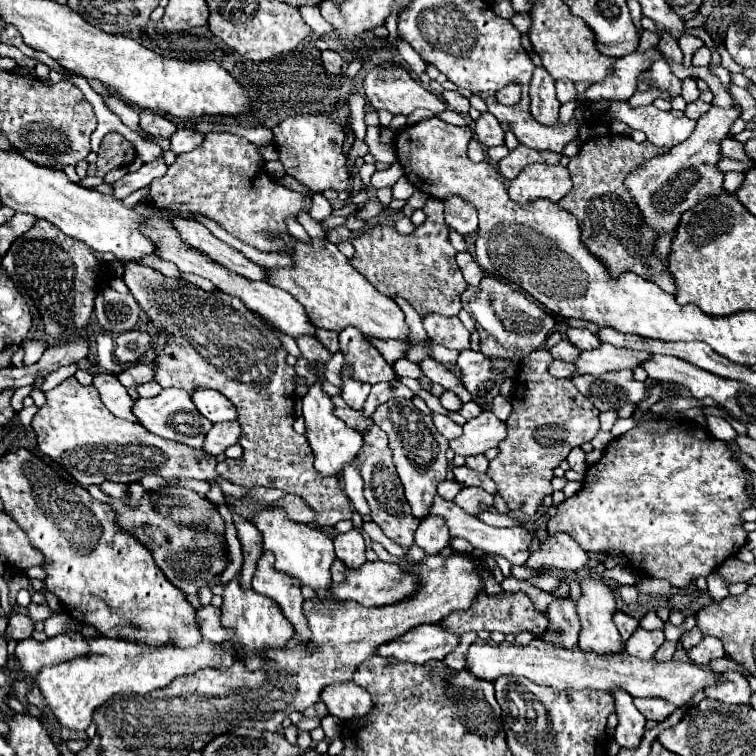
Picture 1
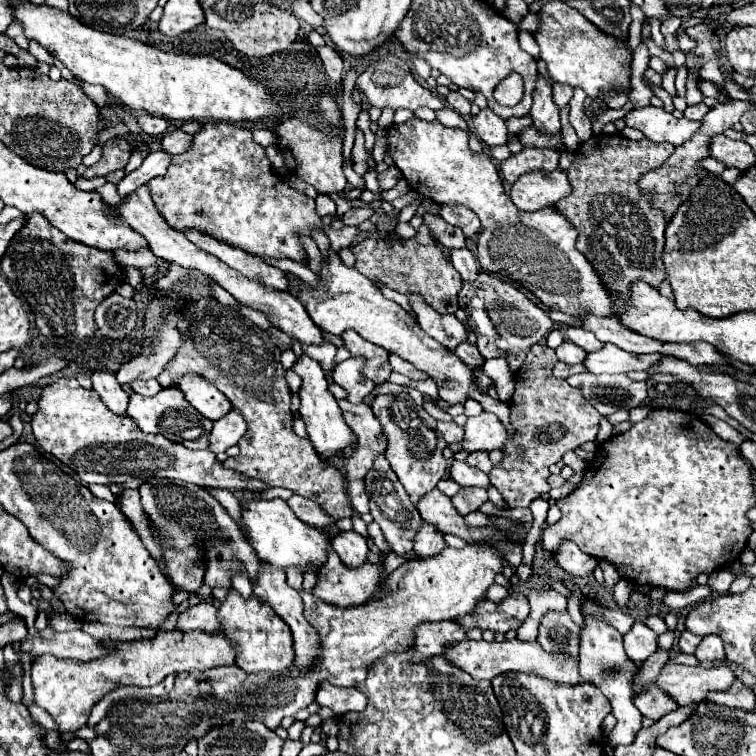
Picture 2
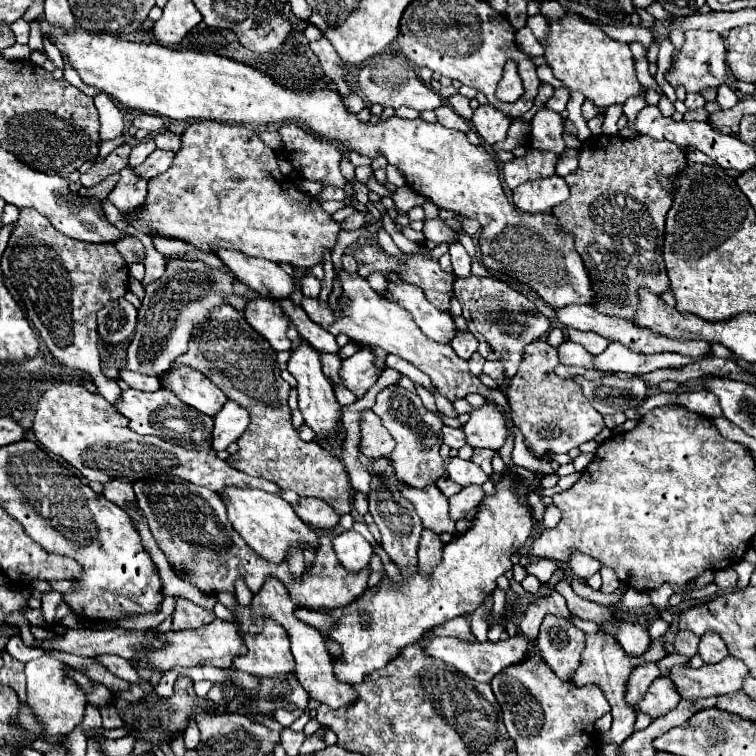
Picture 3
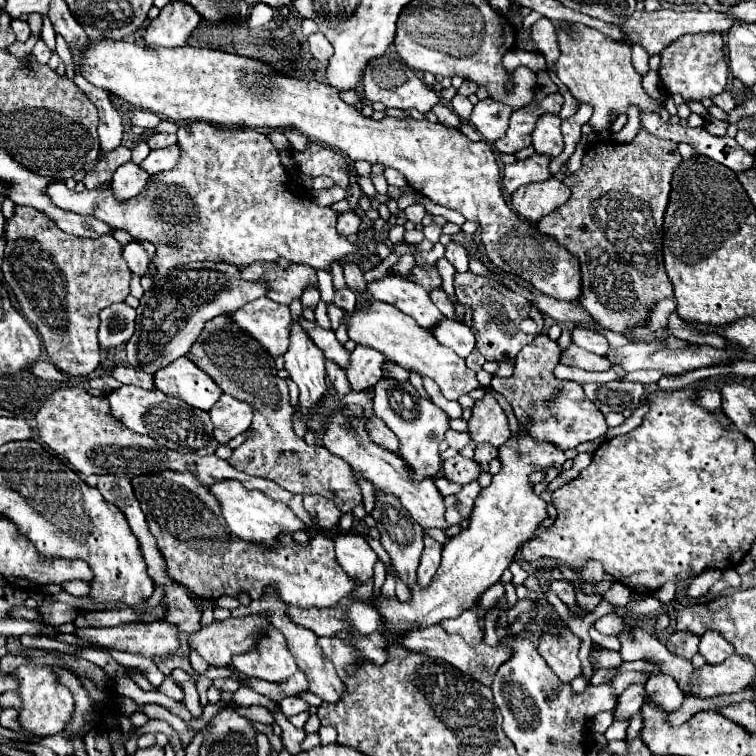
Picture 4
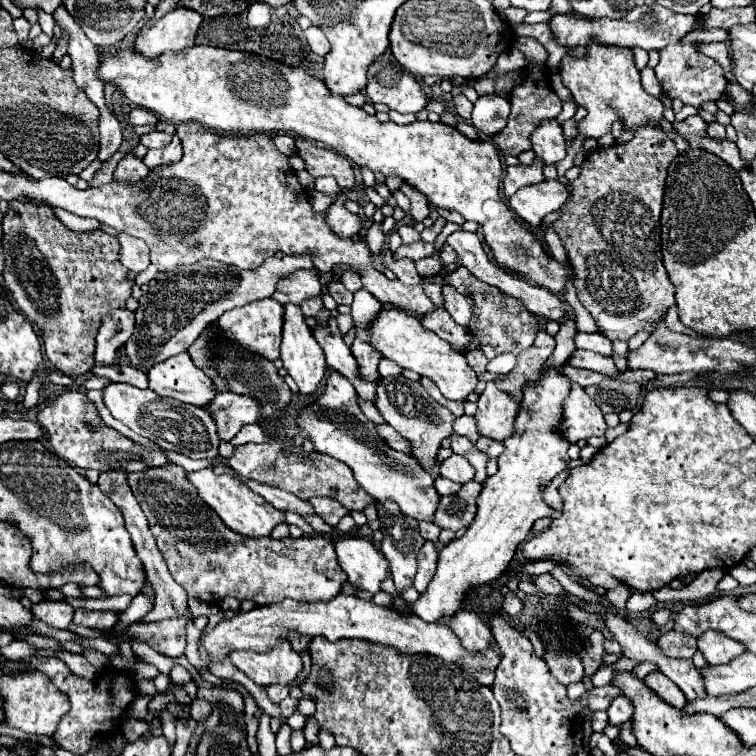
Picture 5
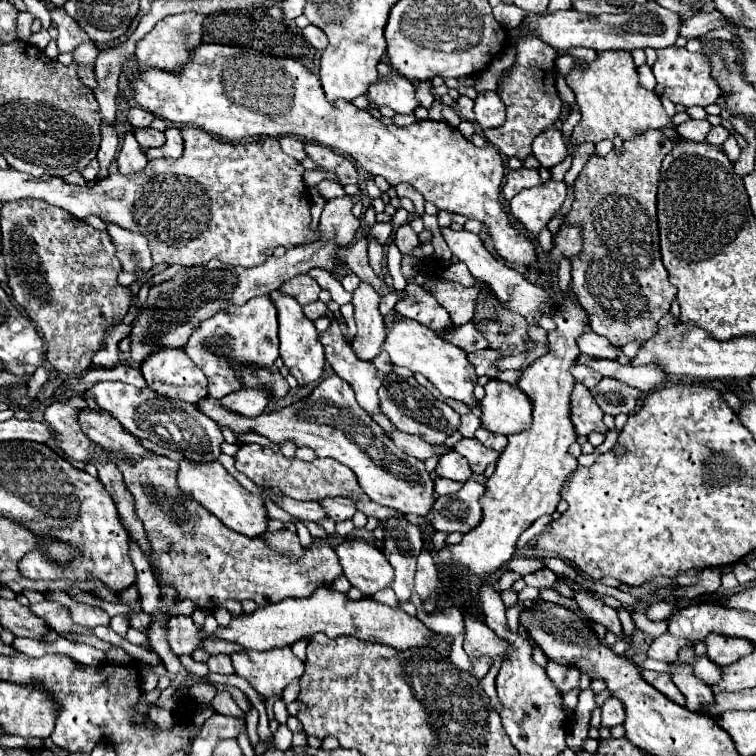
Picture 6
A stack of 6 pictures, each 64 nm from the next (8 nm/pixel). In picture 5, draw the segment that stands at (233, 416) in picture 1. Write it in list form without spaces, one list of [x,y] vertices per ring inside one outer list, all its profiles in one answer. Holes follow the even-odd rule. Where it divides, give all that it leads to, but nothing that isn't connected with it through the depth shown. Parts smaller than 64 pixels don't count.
[[[186,352],[168,362],[160,362],[160,366],[152,366],[152,370],[148,370],[148,380],[156,394],[200,408],[206,408],[216,396],[212,380],[198,366],[194,366]]]

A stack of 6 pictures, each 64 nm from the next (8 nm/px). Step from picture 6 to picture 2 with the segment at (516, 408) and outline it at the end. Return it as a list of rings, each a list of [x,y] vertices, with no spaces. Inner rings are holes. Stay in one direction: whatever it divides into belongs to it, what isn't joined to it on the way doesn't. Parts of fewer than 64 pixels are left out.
[[[482,412],[480,416],[468,418],[466,426],[464,426],[464,440],[458,444],[450,444],[452,452],[476,452],[476,450],[484,450],[490,452],[494,448],[502,448],[508,432],[504,428],[504,424],[498,420],[498,416],[490,414],[490,412]]]

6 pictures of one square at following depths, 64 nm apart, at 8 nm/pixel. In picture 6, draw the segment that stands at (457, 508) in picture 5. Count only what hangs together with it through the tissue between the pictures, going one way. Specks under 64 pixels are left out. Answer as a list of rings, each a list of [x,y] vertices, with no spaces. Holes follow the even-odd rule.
[[[476,480],[464,482],[462,490],[450,496],[438,496],[432,508],[430,522],[436,530],[444,532],[462,532],[466,534],[472,526],[480,522],[480,496],[484,486]]]

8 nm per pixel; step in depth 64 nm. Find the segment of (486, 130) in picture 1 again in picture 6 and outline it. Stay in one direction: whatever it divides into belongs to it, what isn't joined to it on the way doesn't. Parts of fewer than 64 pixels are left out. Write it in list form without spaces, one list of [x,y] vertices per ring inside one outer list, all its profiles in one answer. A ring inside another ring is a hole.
[[[480,92],[474,104],[474,120],[482,130],[498,128],[506,120],[506,106],[496,92]]]

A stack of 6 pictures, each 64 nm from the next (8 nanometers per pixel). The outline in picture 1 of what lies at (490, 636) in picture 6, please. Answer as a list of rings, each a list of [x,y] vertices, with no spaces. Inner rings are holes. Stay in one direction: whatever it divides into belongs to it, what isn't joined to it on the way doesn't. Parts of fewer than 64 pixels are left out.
[[[424,624],[412,628],[408,634],[386,642],[378,648],[378,656],[386,662],[416,662],[424,664],[428,660],[442,660],[448,652],[458,646],[458,636],[442,630],[438,624]]]

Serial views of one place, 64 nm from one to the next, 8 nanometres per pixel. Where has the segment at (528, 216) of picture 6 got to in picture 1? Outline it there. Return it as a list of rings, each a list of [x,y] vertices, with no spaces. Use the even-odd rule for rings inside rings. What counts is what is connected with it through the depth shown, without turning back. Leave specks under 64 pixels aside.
[[[530,164],[510,182],[510,198],[518,204],[532,202],[536,198],[548,198],[558,202],[572,188],[570,172],[556,164]]]

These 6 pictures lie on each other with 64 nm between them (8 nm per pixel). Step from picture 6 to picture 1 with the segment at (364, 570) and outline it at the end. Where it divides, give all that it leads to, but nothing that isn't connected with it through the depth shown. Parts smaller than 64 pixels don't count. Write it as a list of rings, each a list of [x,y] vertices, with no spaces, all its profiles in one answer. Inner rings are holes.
[[[350,530],[346,534],[338,534],[334,538],[336,556],[348,566],[348,568],[360,568],[366,562],[366,544],[358,530]]]

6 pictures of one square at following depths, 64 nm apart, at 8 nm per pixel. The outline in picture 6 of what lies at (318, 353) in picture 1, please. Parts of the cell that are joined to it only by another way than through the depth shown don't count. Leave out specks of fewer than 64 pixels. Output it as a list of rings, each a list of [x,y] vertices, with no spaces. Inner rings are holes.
[[[336,374],[322,380],[320,386],[316,386],[314,392],[300,402],[294,402],[292,406],[270,414],[264,412],[258,418],[244,418],[240,414],[224,412],[220,402],[214,398],[204,398],[204,402],[198,402],[198,408],[214,422],[232,426],[236,434],[256,430],[262,436],[270,438],[274,444],[294,440],[296,446],[308,446],[320,458],[328,456],[338,460],[356,474],[360,488],[382,506],[416,516],[428,516],[434,506],[434,482],[424,468],[424,462],[396,448],[384,430],[366,414],[364,408],[360,408],[352,386]]]

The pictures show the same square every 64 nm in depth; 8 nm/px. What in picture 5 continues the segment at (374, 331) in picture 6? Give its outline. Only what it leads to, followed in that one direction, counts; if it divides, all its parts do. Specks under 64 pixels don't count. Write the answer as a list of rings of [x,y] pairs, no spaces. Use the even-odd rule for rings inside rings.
[[[358,290],[354,294],[354,302],[352,302],[352,318],[354,318],[354,326],[362,326],[364,322],[368,322],[368,318],[372,318],[372,314],[376,314],[376,310],[380,310],[380,302],[376,302],[376,298],[372,298],[372,294],[368,294],[368,290]],[[364,330],[356,332],[356,340],[352,344],[352,354],[358,362],[360,368],[360,378],[362,380],[378,380],[378,362],[382,360],[382,354],[378,350],[372,350],[372,346],[368,346],[368,342],[364,340]]]

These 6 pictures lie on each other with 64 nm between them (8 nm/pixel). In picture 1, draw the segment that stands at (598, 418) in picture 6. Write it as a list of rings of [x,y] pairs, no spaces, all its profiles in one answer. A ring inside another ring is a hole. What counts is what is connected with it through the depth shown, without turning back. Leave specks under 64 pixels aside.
[[[534,350],[518,366],[512,414],[506,422],[508,434],[498,444],[498,456],[490,462],[486,474],[496,482],[500,496],[510,510],[534,516],[544,496],[552,494],[554,468],[568,456],[574,446],[590,442],[600,430],[600,410],[584,398],[570,378],[558,379],[548,374],[552,356],[548,350]]]

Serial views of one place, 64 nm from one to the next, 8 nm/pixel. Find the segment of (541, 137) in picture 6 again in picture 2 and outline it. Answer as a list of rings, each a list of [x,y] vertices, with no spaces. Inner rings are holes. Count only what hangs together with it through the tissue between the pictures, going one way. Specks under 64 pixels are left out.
[[[538,74],[536,88],[532,94],[532,120],[534,126],[540,128],[546,134],[556,134],[560,130],[560,118],[558,118],[558,108],[552,100],[552,84]]]

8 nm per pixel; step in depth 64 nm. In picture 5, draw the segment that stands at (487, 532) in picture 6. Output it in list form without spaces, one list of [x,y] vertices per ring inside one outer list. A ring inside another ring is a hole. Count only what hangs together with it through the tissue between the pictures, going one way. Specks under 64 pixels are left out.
[[[564,318],[560,332],[554,336],[556,350],[550,356],[552,368],[536,386],[526,388],[522,412],[516,418],[516,430],[504,442],[504,452],[498,456],[498,472],[486,480],[480,496],[476,498],[478,510],[474,522],[462,538],[454,538],[440,550],[438,570],[428,584],[428,590],[420,594],[416,602],[408,604],[408,612],[424,622],[438,622],[442,616],[454,616],[462,608],[468,592],[500,578],[512,562],[518,544],[528,538],[534,522],[552,516],[554,510],[542,500],[542,492],[558,472],[568,468],[570,460],[566,454],[570,444],[556,434],[556,426],[560,424],[560,404],[568,396],[570,384],[568,378],[558,374],[558,366],[562,366],[576,350],[576,332],[574,320]]]

